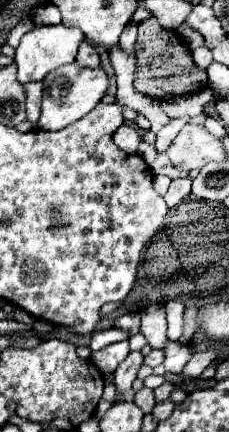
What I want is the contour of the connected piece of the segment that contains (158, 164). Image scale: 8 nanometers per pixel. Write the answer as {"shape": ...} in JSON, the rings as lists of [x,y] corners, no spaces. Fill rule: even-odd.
{"shape":[[[158,153],[155,161],[150,165],[150,170],[153,175],[165,175],[174,180],[177,178],[189,177],[189,174],[184,171],[175,169],[167,160],[165,153]]]}

